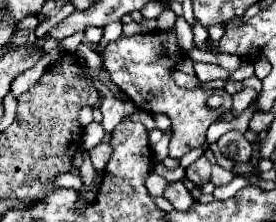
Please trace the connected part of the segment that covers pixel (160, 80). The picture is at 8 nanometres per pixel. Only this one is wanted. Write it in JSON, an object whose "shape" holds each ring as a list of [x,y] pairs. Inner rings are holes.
{"shape":[[[151,31],[145,35],[121,35],[117,41],[107,43],[103,51],[103,67],[109,71],[115,85],[135,101],[135,105],[143,111],[151,113],[165,113],[171,119],[171,143],[169,143],[169,157],[179,159],[191,149],[203,147],[207,127],[221,119],[225,111],[231,109],[231,95],[227,95],[223,89],[181,89],[173,83],[171,71],[175,69],[175,63],[183,57],[183,53],[177,47],[175,33],[171,31]],[[209,95],[221,95],[223,105],[217,109],[207,107]]]}

